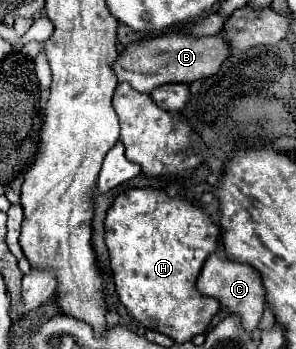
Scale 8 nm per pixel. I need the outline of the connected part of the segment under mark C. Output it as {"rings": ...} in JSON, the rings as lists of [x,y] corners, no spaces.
{"rings":[[[220,249],[206,259],[202,273],[198,277],[198,289],[200,289],[200,293],[204,293],[208,297],[216,297],[220,301],[220,305],[226,307],[230,313],[240,315],[242,325],[246,325],[248,329],[258,327],[264,305],[266,305],[266,291],[264,291],[260,273],[252,265],[236,263],[236,261],[224,257],[224,249]]]}

